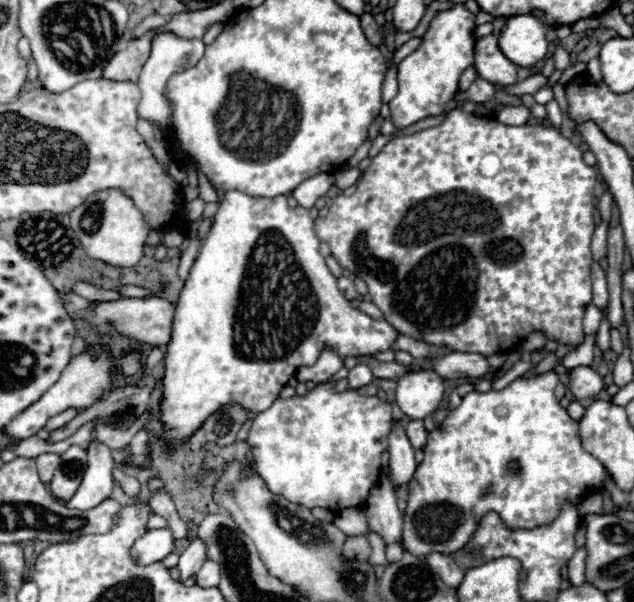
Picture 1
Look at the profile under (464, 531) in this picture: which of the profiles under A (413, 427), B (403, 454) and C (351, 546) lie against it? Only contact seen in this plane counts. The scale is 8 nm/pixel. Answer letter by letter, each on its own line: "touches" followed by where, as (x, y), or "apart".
A: touches (426, 440)
B: touches (411, 479)
C: apart

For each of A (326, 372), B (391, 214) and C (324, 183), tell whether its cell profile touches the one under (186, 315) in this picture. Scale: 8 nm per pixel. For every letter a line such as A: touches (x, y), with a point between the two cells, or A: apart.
A: touches (319, 356)
B: touches (315, 231)
C: touches (303, 207)

